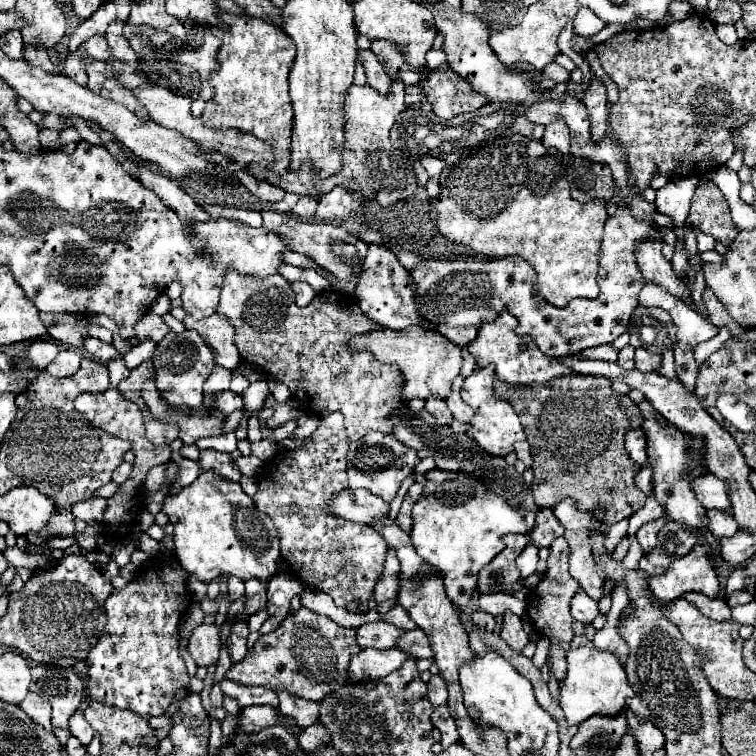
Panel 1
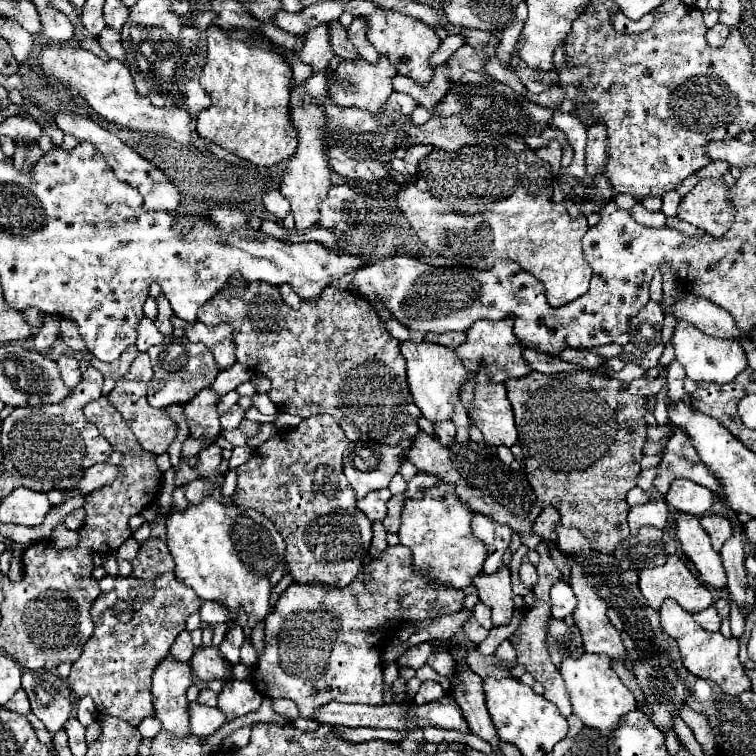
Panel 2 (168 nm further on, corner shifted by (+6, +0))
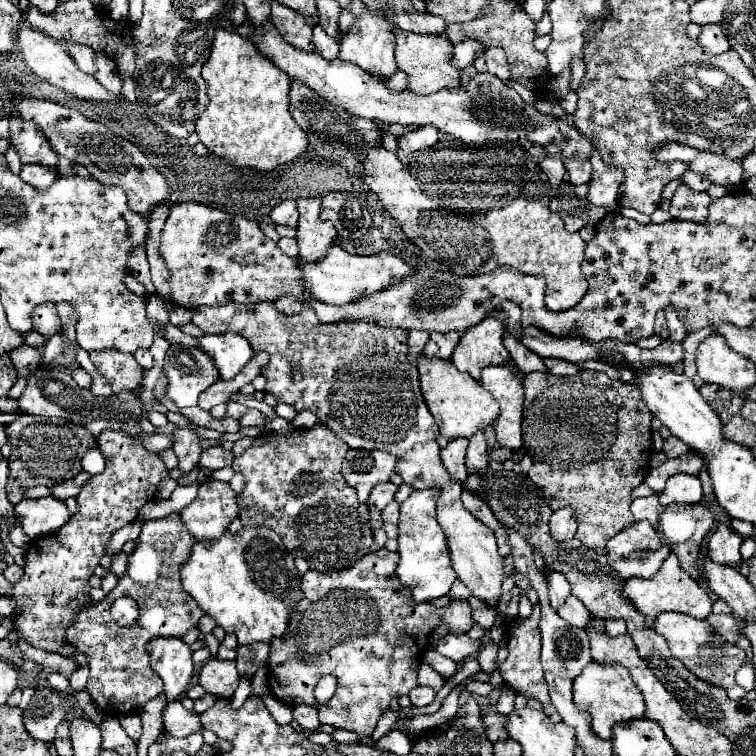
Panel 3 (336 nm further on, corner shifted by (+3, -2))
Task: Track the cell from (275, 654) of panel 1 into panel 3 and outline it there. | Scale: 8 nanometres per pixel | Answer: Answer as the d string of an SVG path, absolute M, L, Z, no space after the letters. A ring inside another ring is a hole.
M379 549L375 553L367 553L363 559L355 561L355 565L345 567L343 571L319 573L307 571L301 579L305 597L299 601L295 615L291 615L289 635L285 639L273 639L271 655L269 655L269 687L273 697L283 701L285 705L313 705L319 707L319 721L323 725L331 725L335 729L347 729L359 735L359 741L371 737L379 717L389 709L391 699L407 695L417 685L417 671L423 659L423 653L429 647L431 633L439 625L447 625L453 635L463 635L473 625L471 607L465 599L451 601L447 607L437 607L431 603L417 605L407 589L399 583L395 575L399 555L387 549ZM335 675L337 691L333 699L325 705L315 703L313 689L321 677Z

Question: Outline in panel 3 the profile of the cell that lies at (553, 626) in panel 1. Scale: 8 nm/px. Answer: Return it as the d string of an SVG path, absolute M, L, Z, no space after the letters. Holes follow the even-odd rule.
M539 605L533 607L533 613L527 619L517 617L513 623L507 625L507 659L499 665L499 673L503 681L517 693L525 697L535 697L543 705L543 713L549 715L551 721L561 721L561 715L551 707L551 699L547 695L547 683L543 683L543 669L539 663L539 651L541 651L541 635L539 635Z

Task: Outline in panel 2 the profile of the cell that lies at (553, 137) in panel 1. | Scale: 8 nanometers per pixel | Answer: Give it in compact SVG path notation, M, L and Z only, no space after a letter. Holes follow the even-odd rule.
M552 139L546 147L540 147L536 149L536 155L544 161L548 161L552 165L552 172L554 175L557 175L561 170L561 159L562 159L562 147L556 139Z

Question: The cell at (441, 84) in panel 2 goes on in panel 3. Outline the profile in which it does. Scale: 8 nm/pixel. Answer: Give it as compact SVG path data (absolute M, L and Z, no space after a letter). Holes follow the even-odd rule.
M395 71L390 78L386 80L387 87L394 93L403 91L407 85L407 75L403 71Z

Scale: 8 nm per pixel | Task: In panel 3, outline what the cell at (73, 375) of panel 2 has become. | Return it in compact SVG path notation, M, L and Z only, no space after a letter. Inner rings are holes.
M75 369L75 371L73 371L73 379L75 379L75 383L77 383L79 387L83 387L83 389L91 389L91 385L93 385L93 377L91 377L85 369Z

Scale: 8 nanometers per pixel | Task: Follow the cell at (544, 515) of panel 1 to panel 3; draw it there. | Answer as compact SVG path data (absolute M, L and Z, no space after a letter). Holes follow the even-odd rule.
M571 507L559 509L551 515L549 527L551 527L551 535L555 537L555 541L573 539L577 531L577 513Z

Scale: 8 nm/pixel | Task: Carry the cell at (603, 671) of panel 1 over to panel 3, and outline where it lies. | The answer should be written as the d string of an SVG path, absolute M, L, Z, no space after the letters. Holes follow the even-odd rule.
M591 661L581 675L573 681L573 703L591 715L591 729L601 739L611 739L611 729L615 723L627 723L633 719L641 719L645 711L645 701L631 679L629 671L619 665L601 665Z

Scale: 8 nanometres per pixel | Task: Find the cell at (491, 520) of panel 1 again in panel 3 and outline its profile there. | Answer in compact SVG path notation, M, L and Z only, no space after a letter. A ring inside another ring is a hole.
M415 489L407 501L401 503L401 519L399 519L399 565L395 569L399 581L411 591L415 603L433 601L449 593L453 581L457 579L451 563L447 539L435 517L437 491L435 489Z

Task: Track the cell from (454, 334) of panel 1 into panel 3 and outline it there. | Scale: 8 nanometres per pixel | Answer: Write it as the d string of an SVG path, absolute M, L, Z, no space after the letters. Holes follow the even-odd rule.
M449 331L449 333L431 333L429 343L427 343L427 347L425 347L425 355L431 357L431 359L435 357L435 359L449 361L451 355L453 355L455 345L459 343L459 337L461 337L461 333L457 333L457 331Z

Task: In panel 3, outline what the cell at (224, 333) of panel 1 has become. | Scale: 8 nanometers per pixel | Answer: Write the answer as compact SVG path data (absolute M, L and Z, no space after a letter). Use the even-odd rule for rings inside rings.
M223 333L223 335L203 335L199 339L201 349L207 351L219 369L221 379L229 381L233 379L251 359L253 349L249 347L247 339L235 333Z

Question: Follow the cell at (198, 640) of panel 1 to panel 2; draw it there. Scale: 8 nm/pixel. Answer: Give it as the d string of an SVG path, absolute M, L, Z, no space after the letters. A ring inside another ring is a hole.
M198 647L190 659L190 667L194 675L202 681L212 679L224 679L230 673L230 665L220 657L220 651L216 647Z

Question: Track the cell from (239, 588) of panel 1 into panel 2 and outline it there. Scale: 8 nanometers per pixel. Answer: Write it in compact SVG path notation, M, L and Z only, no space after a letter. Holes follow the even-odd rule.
M204 601L202 607L200 607L200 617L204 623L208 625L214 625L214 623L228 623L230 621L230 615L228 615L228 609L218 603L218 601Z

